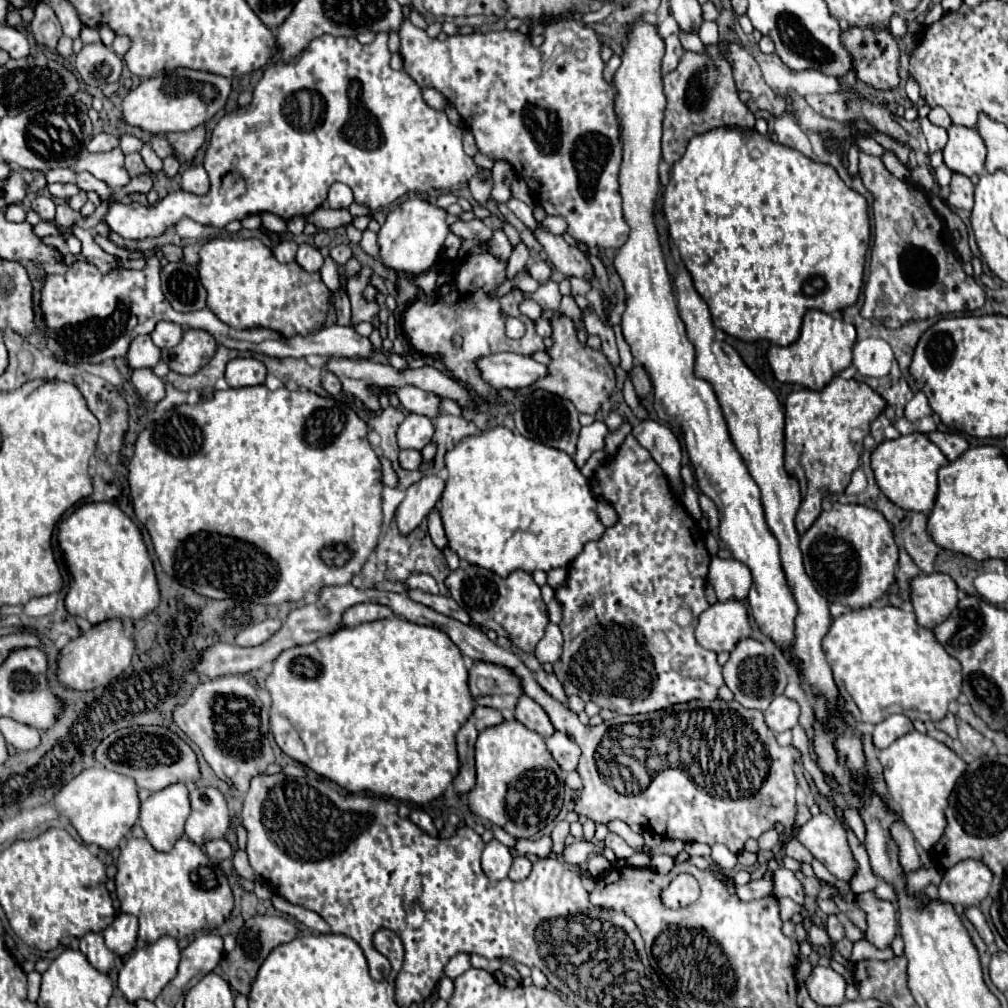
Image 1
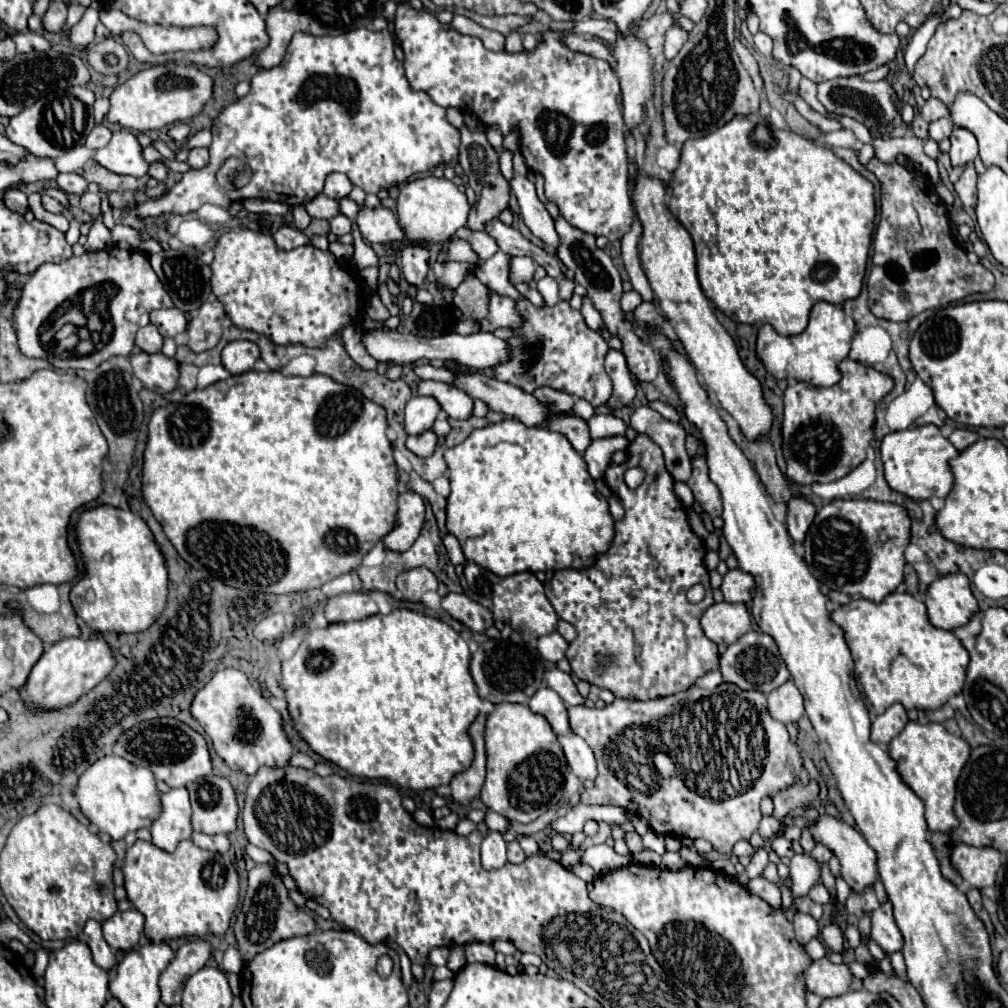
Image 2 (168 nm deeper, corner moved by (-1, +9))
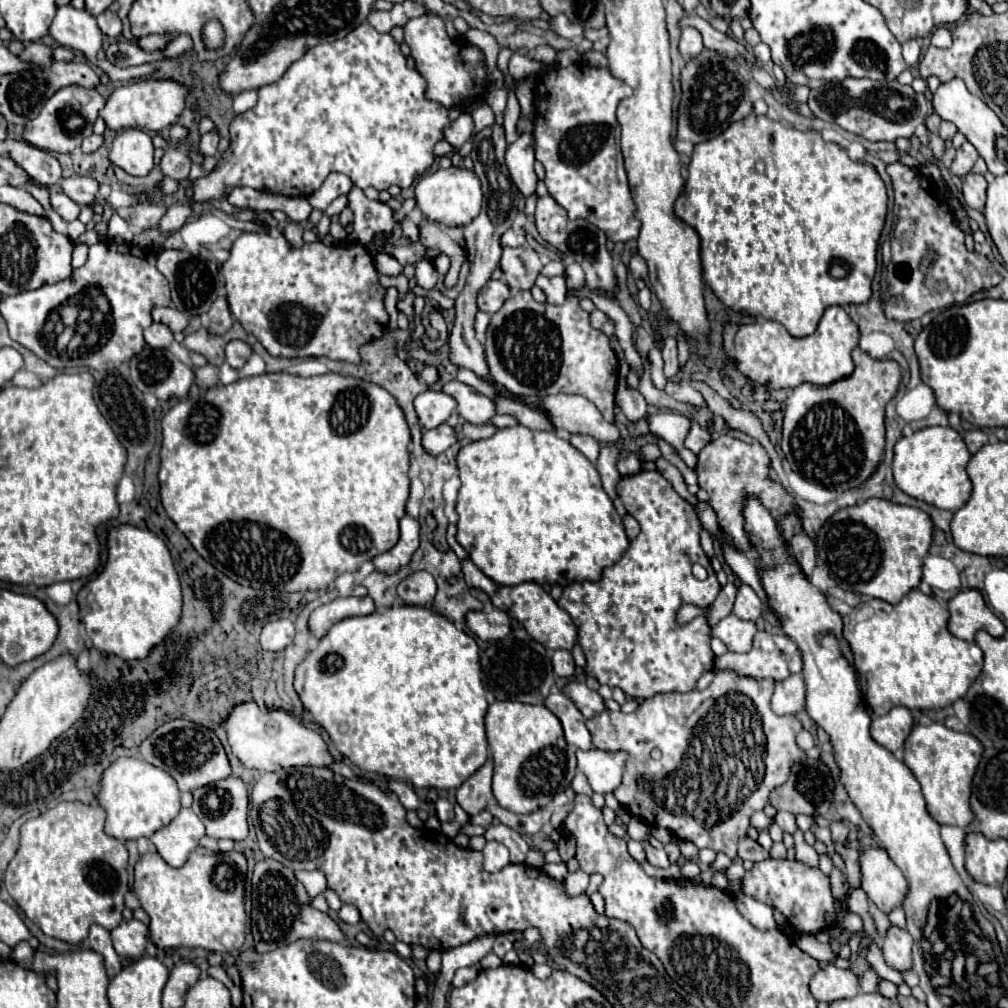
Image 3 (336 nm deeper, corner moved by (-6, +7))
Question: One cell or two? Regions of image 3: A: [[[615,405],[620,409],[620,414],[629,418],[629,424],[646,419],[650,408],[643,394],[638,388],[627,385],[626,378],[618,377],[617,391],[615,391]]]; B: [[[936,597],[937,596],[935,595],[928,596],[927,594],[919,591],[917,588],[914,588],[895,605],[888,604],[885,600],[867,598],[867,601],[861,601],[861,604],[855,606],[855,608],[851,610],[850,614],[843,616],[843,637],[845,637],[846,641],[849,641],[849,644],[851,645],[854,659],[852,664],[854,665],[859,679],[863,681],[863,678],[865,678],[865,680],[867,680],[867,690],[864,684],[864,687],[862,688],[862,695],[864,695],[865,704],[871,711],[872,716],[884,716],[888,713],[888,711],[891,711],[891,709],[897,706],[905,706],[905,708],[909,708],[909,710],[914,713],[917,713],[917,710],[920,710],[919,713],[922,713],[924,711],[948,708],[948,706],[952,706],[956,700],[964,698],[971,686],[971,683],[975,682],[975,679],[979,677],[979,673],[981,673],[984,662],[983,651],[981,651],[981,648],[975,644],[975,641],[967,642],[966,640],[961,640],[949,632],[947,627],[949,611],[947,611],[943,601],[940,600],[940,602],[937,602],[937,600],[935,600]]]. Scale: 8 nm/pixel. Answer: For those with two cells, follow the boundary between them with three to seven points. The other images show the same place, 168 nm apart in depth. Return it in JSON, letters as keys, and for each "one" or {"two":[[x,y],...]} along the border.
{"A":"one","B":"one"}

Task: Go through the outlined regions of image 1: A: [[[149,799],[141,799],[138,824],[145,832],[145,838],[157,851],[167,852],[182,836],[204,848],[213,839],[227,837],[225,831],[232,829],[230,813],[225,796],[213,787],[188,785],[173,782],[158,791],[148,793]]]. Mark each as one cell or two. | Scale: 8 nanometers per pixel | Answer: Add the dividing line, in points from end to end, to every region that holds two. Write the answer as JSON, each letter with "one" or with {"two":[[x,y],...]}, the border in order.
{"A":{"two":[[189,785],[187,790],[189,813],[183,826],[184,835]]}}

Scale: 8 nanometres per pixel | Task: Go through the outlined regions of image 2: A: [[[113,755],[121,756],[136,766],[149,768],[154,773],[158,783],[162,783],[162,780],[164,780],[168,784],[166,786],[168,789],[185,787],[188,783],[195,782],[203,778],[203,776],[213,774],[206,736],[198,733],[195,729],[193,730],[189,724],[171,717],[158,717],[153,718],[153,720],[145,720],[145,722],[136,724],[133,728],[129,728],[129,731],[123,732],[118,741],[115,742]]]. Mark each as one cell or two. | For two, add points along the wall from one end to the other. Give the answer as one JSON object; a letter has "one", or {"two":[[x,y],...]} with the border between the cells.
{"A":"one"}

